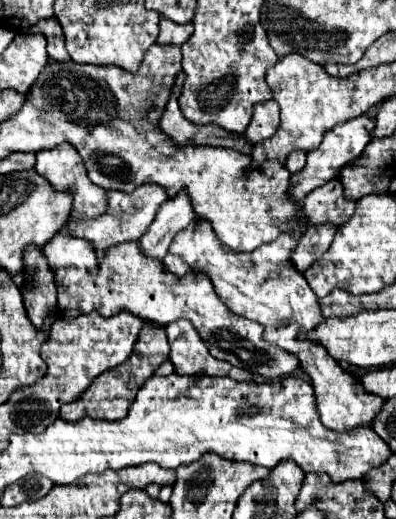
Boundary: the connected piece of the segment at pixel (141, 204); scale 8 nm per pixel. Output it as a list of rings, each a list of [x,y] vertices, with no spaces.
[[[149,183],[147,187],[137,187],[133,193],[107,191],[107,197],[109,197],[109,209],[105,215],[101,215],[99,219],[87,219],[87,223],[75,223],[75,227],[71,227],[69,231],[69,235],[73,237],[83,237],[91,241],[97,255],[103,255],[107,247],[113,247],[117,243],[137,241],[147,231],[151,221],[155,219],[157,209],[169,199],[167,189],[157,183]]]

